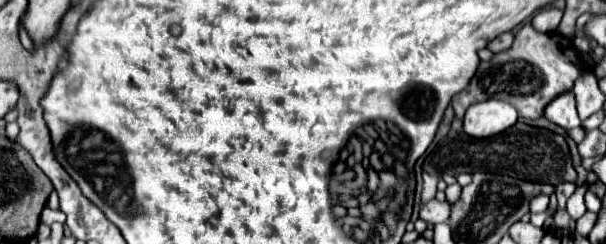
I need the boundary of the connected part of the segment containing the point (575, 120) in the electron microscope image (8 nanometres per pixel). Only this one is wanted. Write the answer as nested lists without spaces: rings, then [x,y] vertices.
[[[562,93],[558,95],[558,99],[554,99],[548,107],[546,107],[546,113],[544,117],[562,127],[562,129],[574,129],[574,127],[580,127],[580,117],[578,117],[578,111],[576,111],[576,101],[574,101],[574,93]]]

